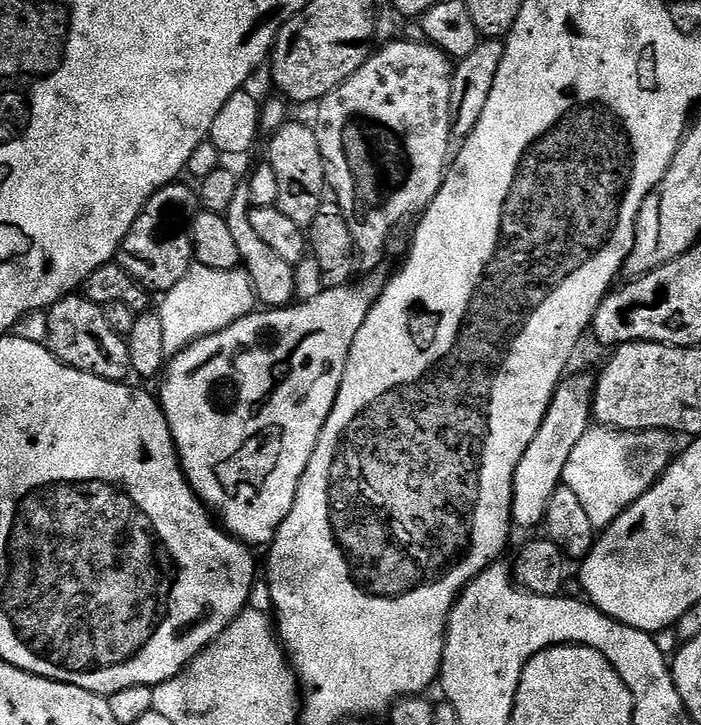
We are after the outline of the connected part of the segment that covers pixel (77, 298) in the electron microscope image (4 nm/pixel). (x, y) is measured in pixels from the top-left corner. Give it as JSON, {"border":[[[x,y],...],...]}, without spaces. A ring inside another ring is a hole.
{"border":[[[69,294],[47,309],[47,314],[50,334],[46,347],[65,366],[117,382],[127,381],[127,376],[133,375],[127,339],[110,330],[101,305],[90,302],[83,294]]]}

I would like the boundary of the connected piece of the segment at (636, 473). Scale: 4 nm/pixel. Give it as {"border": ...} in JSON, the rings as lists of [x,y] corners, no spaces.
{"border":[[[589,427],[566,462],[563,487],[574,490],[590,522],[603,530],[660,479],[670,463],[669,437],[663,432],[617,432],[615,428]]]}

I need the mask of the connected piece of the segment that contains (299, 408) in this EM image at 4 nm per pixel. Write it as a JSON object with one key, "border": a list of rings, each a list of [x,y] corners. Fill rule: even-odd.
{"border":[[[372,270],[365,280],[357,279],[347,288],[325,288],[318,298],[300,300],[286,308],[270,308],[255,310],[236,320],[221,332],[212,333],[194,341],[188,348],[171,357],[163,377],[164,390],[158,394],[160,407],[164,409],[164,417],[172,431],[172,441],[176,444],[176,454],[180,457],[180,466],[188,477],[188,484],[195,490],[200,500],[218,517],[224,531],[244,541],[249,546],[256,544],[271,545],[276,538],[276,531],[290,514],[294,506],[294,498],[298,494],[298,486],[306,474],[306,466],[310,466],[310,458],[314,454],[314,446],[318,446],[318,438],[326,426],[326,418],[330,418],[334,402],[338,398],[338,390],[342,382],[342,374],[346,370],[346,362],[350,358],[350,346],[354,346],[354,334],[362,330],[362,322],[366,322],[366,314],[376,305],[376,299],[384,292],[386,276],[383,271]]]}

